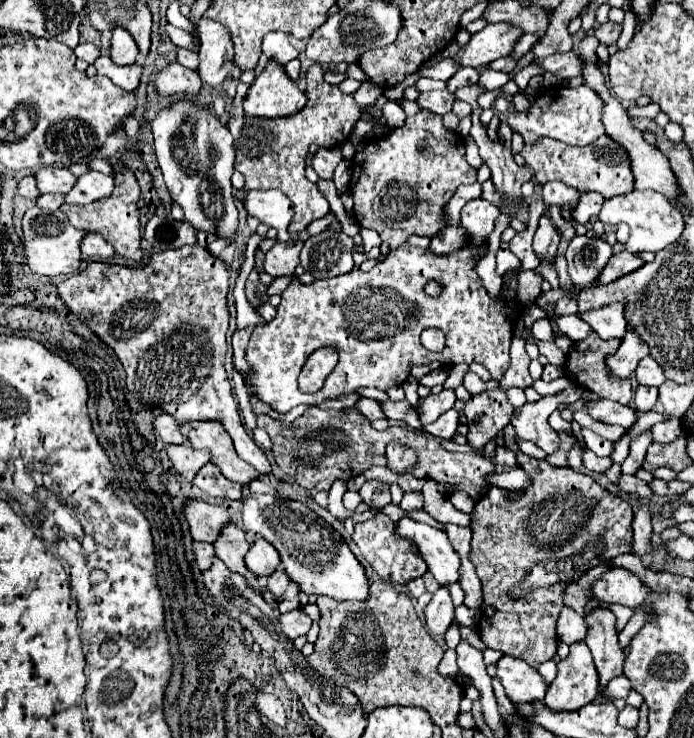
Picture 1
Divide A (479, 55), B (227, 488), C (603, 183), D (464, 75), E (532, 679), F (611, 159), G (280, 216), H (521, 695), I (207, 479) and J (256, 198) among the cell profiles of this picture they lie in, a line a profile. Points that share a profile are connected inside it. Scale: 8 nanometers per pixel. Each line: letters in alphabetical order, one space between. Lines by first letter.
A
B I
C F
D
E H
G J

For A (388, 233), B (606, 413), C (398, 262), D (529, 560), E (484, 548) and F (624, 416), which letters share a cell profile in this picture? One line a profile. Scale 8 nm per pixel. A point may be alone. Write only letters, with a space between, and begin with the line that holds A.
A
B F
C
D E

